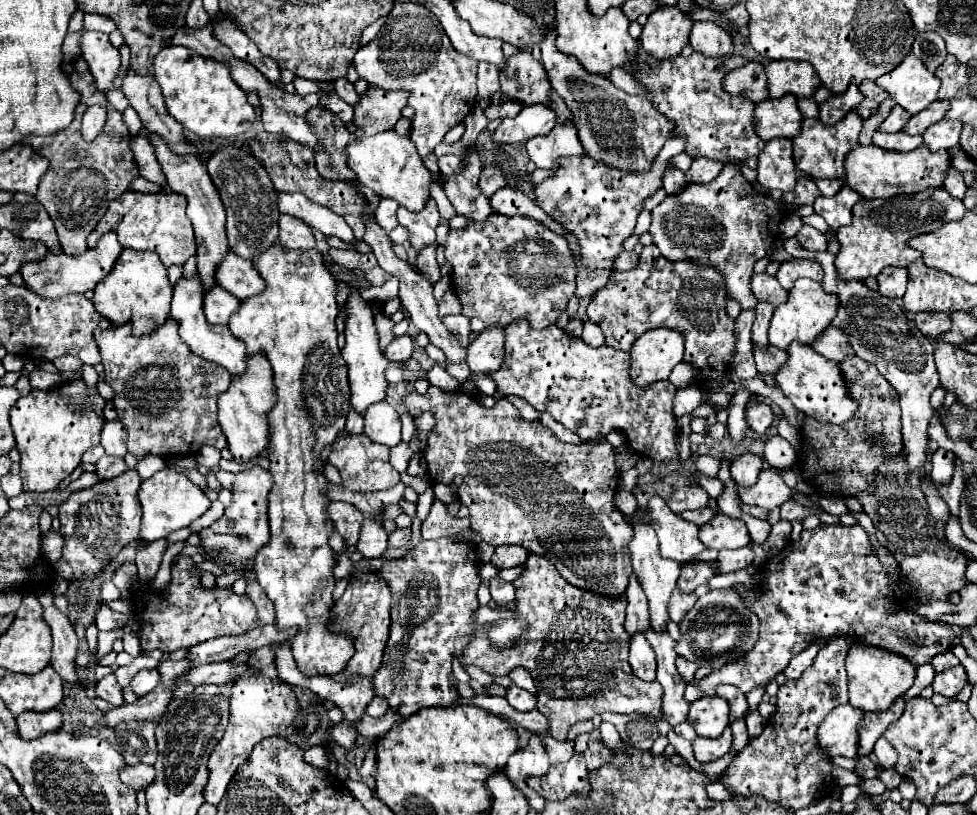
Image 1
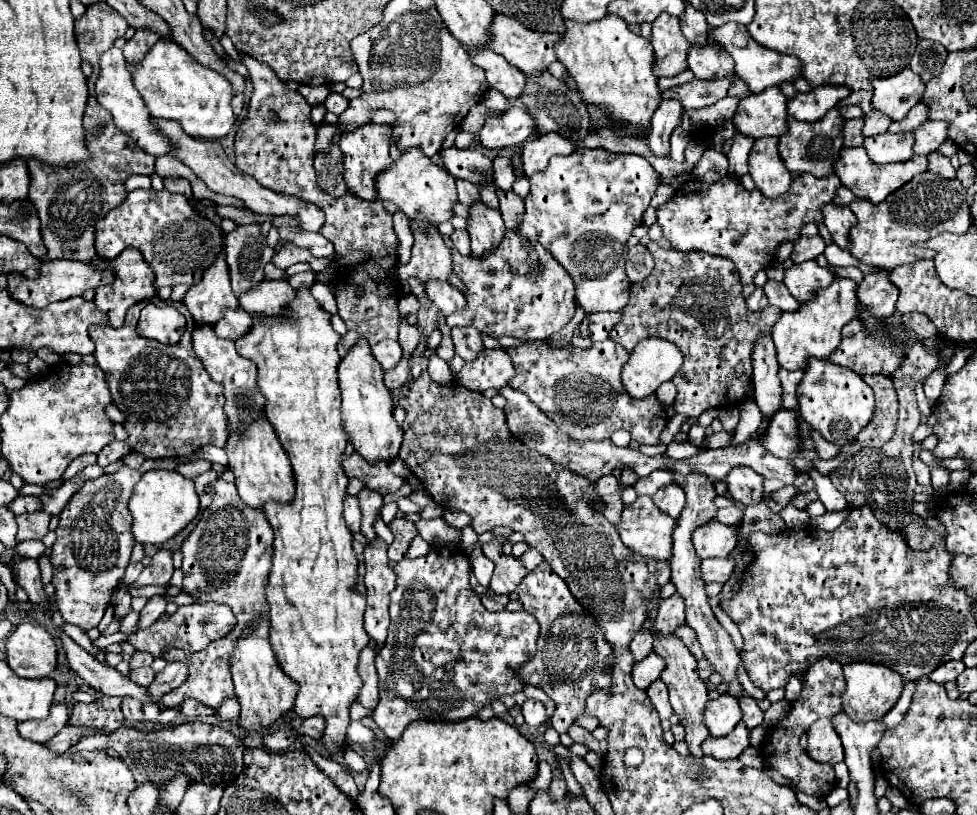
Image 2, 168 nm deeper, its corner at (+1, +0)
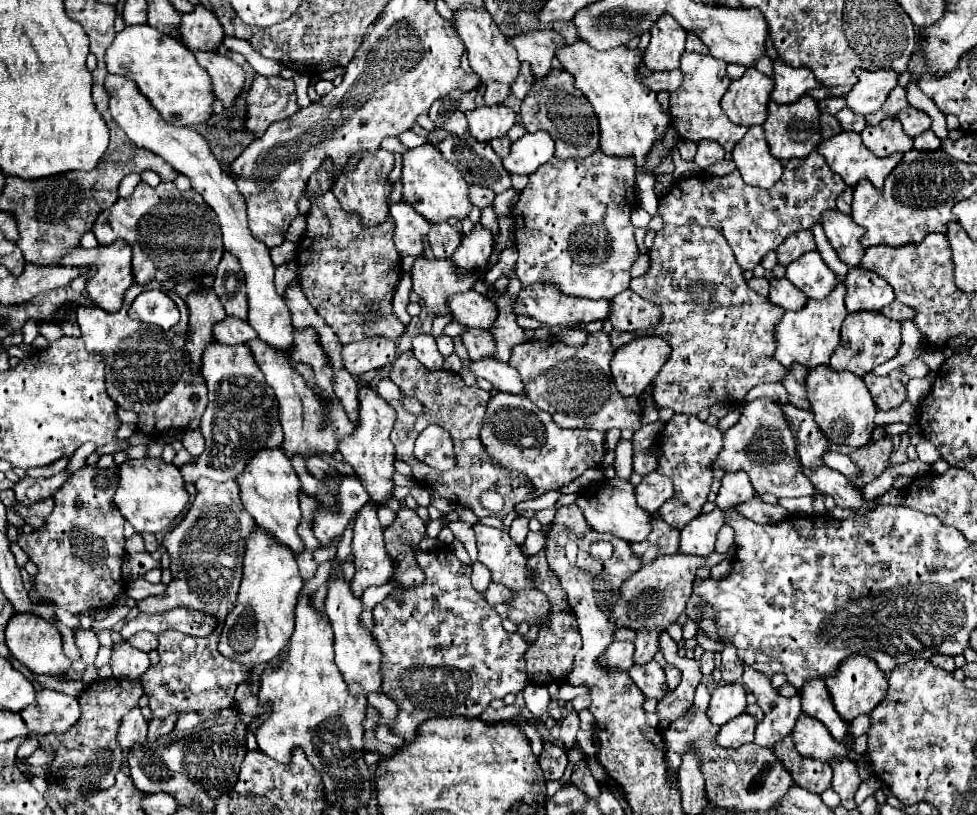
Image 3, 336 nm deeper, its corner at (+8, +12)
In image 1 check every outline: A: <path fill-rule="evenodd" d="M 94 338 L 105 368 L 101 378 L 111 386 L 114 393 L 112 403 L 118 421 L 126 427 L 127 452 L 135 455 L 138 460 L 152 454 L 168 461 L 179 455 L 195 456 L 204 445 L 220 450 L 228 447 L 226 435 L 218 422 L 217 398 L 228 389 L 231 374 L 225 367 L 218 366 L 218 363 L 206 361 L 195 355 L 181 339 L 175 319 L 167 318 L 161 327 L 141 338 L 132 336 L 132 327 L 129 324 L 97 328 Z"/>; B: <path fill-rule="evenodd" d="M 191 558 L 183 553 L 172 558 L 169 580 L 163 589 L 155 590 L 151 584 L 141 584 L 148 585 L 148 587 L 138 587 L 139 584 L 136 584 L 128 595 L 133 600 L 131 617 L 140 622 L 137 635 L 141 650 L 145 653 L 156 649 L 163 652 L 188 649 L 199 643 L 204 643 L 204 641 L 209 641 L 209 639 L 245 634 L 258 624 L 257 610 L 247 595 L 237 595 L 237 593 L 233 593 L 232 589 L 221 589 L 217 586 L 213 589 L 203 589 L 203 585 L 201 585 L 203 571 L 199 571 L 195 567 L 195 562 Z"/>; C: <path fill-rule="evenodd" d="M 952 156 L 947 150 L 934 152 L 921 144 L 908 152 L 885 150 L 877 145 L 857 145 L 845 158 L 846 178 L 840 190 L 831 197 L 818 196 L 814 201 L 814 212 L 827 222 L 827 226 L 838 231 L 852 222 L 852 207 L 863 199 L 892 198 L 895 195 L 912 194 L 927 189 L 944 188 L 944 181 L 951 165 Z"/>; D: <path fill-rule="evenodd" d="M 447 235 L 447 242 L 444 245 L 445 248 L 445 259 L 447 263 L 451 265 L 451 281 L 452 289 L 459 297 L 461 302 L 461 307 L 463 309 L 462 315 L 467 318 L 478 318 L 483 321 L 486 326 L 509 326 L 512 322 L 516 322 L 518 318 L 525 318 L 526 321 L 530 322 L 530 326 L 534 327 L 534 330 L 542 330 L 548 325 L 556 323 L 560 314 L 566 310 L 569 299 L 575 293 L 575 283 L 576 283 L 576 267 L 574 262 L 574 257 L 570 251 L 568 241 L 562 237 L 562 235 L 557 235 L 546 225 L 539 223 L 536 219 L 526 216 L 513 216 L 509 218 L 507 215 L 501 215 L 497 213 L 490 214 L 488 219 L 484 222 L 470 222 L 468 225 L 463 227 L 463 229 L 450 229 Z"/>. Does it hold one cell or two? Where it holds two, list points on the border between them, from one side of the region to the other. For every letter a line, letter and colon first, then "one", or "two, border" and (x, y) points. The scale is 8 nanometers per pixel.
A: one
B: one
C: two, border (843, 181), (853, 189), (864, 198)
D: one

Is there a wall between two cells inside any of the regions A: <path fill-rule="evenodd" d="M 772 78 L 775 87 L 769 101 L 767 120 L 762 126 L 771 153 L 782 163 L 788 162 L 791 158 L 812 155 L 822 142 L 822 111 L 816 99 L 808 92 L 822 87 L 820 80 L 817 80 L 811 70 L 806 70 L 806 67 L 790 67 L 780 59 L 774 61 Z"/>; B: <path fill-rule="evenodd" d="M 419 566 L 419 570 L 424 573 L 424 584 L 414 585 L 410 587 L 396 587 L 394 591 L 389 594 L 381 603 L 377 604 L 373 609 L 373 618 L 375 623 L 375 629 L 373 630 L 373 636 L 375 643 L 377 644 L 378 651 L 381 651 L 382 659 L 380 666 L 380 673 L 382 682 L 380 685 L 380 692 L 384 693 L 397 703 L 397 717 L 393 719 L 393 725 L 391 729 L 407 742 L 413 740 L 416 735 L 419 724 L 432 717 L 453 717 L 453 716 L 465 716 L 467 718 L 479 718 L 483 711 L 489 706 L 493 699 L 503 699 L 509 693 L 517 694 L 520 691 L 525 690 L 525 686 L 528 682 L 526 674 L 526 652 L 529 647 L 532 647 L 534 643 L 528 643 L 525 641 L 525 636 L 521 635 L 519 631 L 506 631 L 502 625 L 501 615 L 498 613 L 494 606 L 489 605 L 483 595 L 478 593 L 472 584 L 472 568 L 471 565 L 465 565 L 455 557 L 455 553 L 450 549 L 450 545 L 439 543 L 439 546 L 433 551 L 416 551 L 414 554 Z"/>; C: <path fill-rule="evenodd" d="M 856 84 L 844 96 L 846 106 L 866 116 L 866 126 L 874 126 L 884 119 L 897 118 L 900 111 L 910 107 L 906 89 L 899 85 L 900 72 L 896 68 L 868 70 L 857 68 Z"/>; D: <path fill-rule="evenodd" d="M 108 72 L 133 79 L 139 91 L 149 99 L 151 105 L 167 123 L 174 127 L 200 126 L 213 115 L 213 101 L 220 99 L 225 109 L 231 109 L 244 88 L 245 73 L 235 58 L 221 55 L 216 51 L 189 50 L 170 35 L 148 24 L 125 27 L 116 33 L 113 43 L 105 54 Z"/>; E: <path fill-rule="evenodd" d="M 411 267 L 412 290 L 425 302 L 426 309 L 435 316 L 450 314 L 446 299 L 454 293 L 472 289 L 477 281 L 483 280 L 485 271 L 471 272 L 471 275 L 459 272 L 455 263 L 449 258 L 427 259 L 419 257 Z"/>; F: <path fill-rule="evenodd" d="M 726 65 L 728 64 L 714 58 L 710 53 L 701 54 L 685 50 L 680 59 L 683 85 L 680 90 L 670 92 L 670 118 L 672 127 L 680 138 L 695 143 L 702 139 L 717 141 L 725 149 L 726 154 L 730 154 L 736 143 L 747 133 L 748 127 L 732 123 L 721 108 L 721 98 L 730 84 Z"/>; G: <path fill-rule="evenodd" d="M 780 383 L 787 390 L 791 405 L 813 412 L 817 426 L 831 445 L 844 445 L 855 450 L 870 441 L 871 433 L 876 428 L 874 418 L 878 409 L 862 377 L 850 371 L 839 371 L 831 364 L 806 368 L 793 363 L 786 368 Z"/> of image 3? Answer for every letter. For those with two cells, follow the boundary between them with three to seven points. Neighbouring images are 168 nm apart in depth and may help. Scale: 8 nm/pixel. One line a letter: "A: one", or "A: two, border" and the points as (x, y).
A: two, border (807, 94), (794, 102), (780, 103), (771, 100)
B: one
C: two, border (897, 85), (887, 95), (883, 105), (866, 116)
D: two, border (192, 50), (194, 59), (206, 71), (211, 80), (212, 92), (215, 98)
E: one
F: one
G: two, border (808, 368), (803, 383), (810, 409)

